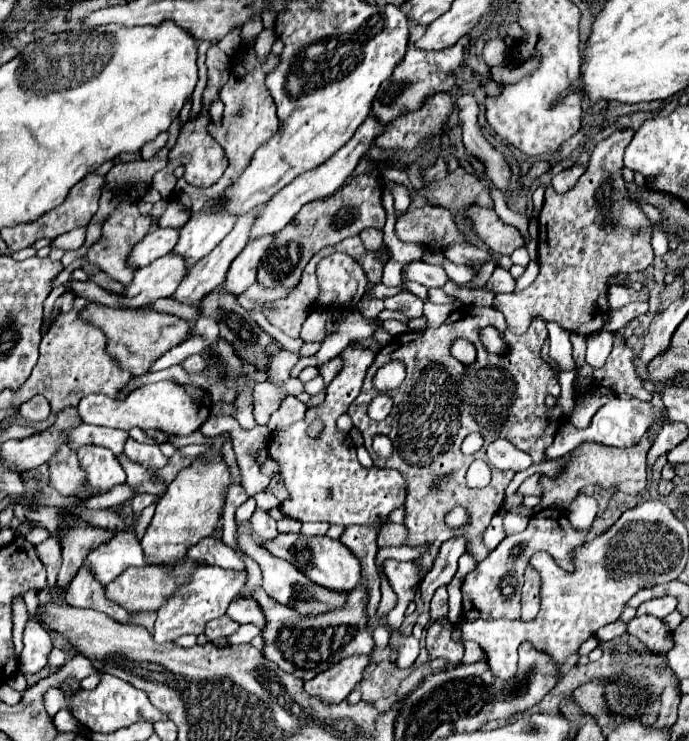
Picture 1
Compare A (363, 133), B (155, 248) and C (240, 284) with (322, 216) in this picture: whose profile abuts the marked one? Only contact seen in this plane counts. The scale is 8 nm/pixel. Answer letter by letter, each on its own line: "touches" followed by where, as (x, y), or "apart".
A: touches (310, 202)
B: apart
C: touches (261, 257)

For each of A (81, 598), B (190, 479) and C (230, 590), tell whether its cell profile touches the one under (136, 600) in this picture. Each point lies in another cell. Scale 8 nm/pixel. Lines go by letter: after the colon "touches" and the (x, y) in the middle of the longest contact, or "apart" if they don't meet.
A: touches (116, 603)
B: touches (168, 566)
C: touches (177, 587)

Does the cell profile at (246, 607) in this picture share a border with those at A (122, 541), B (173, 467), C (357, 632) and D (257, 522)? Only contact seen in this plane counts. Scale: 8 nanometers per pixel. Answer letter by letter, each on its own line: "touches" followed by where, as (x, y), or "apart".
A: apart
B: apart
C: touches (259, 609)
D: apart

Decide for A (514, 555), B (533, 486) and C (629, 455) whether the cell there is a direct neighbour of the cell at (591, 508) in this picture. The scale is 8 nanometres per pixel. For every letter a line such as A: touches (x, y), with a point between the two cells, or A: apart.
A: touches (573, 525)
B: apart
C: touches (573, 499)

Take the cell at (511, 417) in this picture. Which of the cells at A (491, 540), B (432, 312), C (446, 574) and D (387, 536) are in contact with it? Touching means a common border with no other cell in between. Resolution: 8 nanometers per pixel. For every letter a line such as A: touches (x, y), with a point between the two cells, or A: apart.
A: touches (486, 529)
B: touches (441, 323)
C: touches (440, 548)
D: touches (406, 534)

